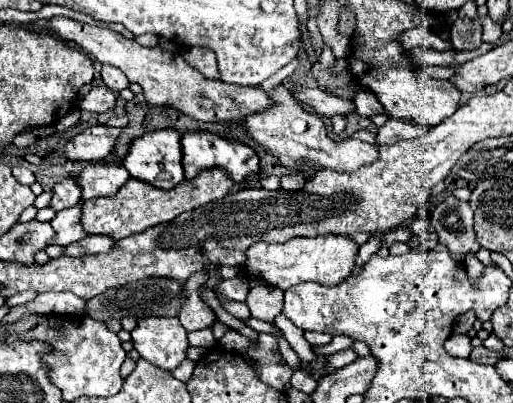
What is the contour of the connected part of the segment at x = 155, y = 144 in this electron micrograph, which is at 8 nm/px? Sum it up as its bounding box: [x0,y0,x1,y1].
[123,129,185,189]

